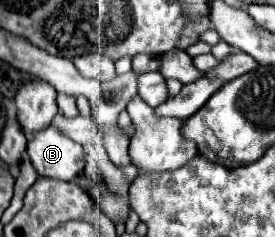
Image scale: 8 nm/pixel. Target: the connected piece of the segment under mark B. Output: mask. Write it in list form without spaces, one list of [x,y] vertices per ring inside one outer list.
[[[48,126],[48,128],[44,128],[32,136],[32,140],[28,142],[28,156],[30,156],[36,172],[40,172],[40,176],[56,178],[56,180],[78,180],[84,176],[88,152],[82,144],[70,140],[58,128]]]

